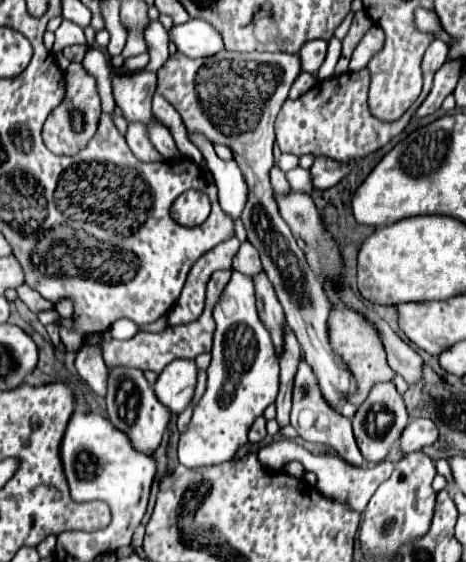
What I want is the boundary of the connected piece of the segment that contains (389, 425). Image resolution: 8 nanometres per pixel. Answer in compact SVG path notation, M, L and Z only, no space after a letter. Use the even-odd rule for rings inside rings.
M380 382L380 384L374 384L368 398L358 406L354 418L352 418L352 428L354 428L354 436L356 436L356 442L358 442L358 448L362 452L362 456L368 460L368 462L382 462L392 444L400 440L402 436L402 430L406 428L408 424L408 412L406 412L406 406L404 406L404 400L402 396L398 394L394 382Z

